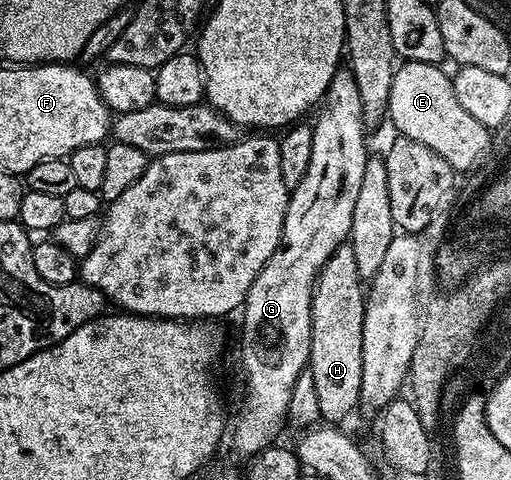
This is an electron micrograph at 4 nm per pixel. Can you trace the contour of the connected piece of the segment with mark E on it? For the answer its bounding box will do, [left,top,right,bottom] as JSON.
[387,62,493,172]

